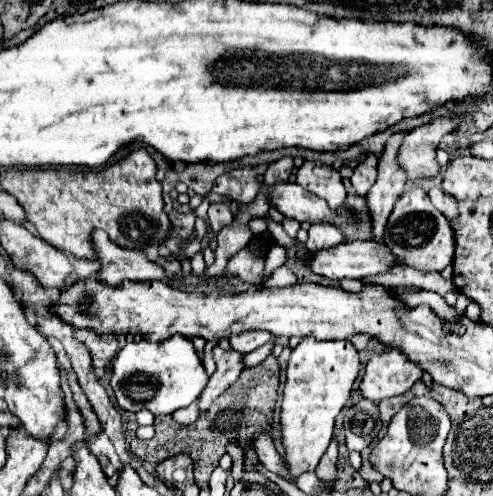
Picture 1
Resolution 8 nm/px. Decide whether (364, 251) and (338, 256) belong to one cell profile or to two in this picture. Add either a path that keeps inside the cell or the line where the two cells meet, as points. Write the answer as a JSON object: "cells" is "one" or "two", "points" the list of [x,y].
{"cells":"one","points":[[342,252]]}

